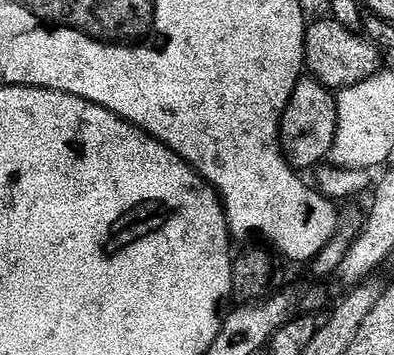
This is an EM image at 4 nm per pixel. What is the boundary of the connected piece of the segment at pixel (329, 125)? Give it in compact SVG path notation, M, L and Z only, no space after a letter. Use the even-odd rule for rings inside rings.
M303 77L295 85L289 104L281 112L281 146L294 168L316 168L328 156L337 132L337 100L330 88L312 77Z

